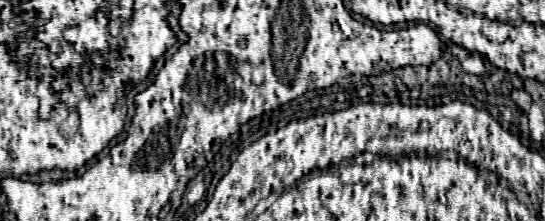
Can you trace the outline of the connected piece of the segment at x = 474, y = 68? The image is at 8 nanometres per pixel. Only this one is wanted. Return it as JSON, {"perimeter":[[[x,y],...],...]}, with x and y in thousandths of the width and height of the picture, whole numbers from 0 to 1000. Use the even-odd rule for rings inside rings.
{"perimeter":[[[864,240],[848,285],[848,308],[855,330],[870,339],[890,339],[890,285],[886,258],[875,240]],[[861,303],[861,312],[857,312]]]}

